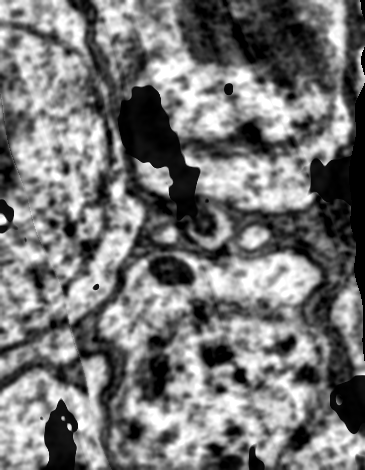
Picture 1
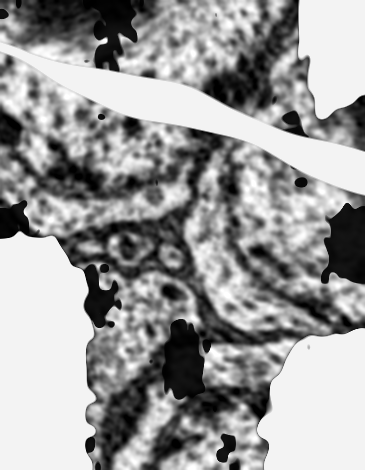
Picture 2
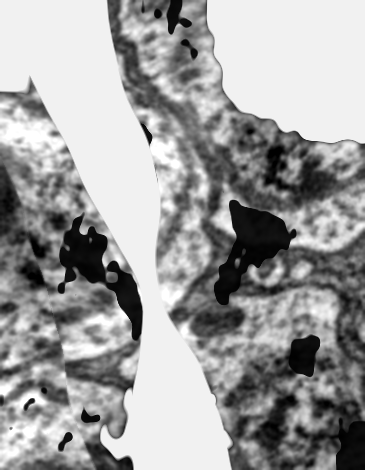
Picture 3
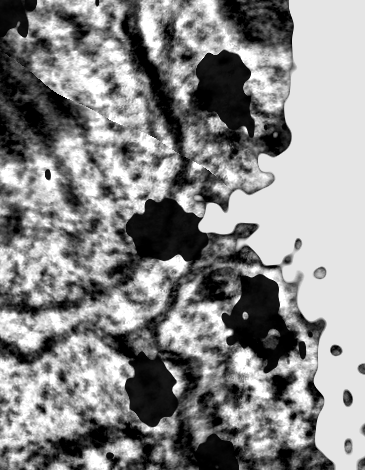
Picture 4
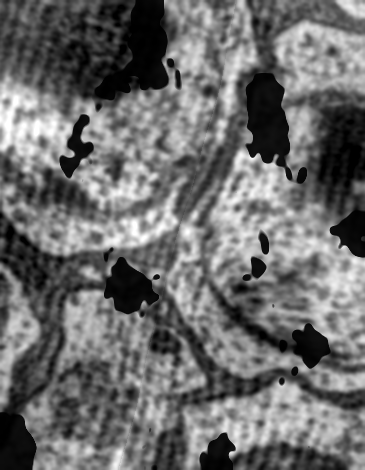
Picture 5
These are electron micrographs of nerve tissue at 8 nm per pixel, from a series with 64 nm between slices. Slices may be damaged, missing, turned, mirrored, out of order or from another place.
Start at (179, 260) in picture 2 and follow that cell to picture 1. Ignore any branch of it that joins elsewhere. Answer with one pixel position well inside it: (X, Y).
(168, 235)

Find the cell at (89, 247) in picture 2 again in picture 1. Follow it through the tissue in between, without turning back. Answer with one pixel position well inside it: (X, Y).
(253, 238)

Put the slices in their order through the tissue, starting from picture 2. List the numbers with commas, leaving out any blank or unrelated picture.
2, 5, 3, 4, 1

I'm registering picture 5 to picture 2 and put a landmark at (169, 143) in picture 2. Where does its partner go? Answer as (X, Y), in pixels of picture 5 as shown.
(157, 179)

